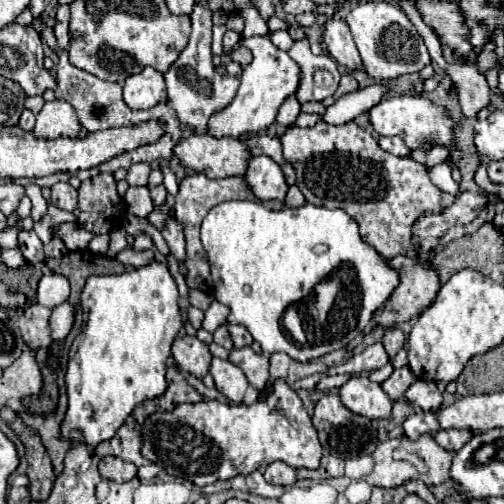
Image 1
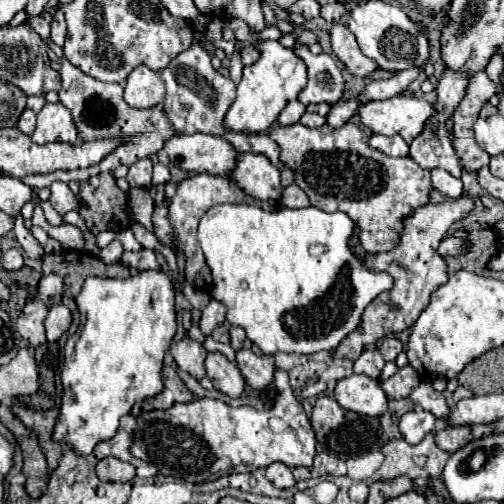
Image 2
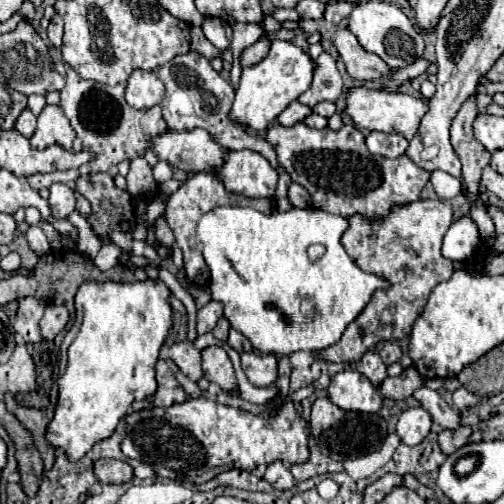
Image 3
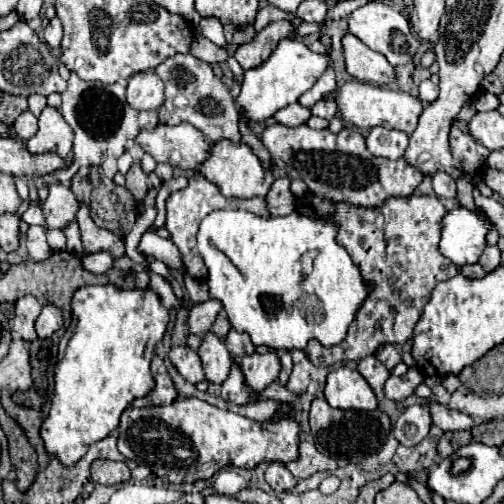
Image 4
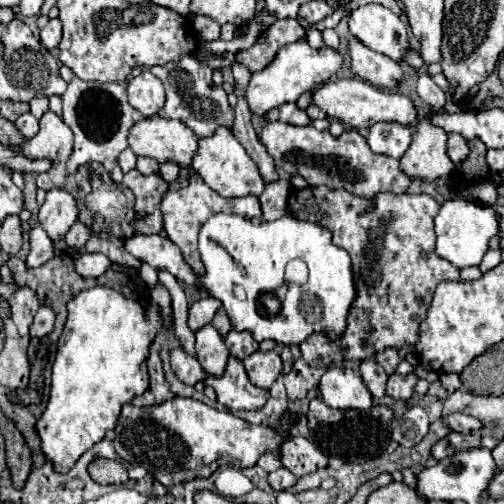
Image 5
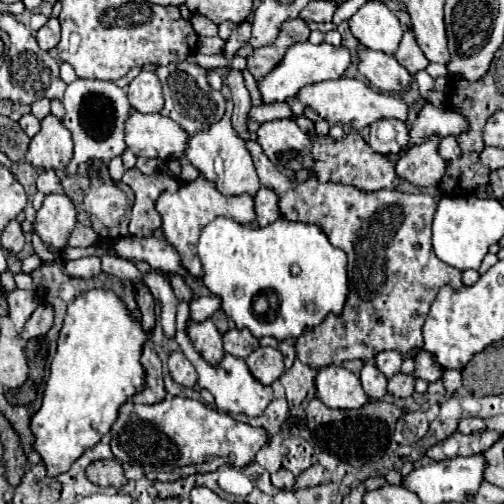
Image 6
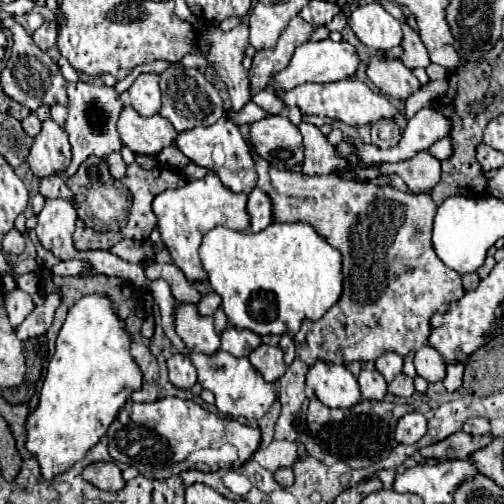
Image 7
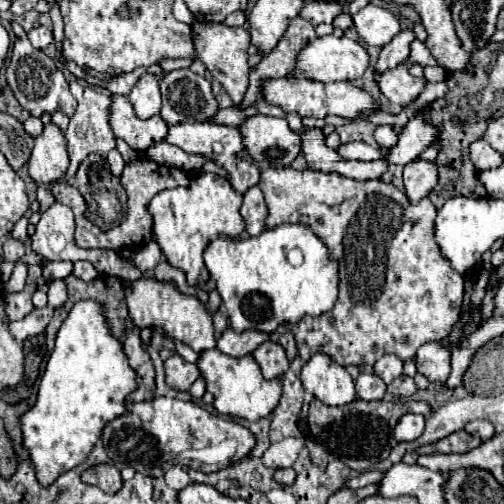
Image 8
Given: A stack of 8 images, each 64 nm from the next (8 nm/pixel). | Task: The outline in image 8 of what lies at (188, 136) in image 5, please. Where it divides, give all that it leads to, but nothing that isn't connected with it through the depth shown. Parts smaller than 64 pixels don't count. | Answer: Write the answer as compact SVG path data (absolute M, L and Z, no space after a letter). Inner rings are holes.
M114 96L110 106L110 124L118 138L122 138L134 150L148 150L168 136L168 124L160 116L142 120L134 114L126 96Z

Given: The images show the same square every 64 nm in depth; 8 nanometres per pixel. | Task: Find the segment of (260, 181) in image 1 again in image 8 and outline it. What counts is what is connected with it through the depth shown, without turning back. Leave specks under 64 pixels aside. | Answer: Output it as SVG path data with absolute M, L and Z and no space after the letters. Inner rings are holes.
M196 122L196 124L178 124L178 126L170 126L168 130L168 144L174 144L178 148L182 148L188 154L198 154L204 156L206 160L214 160L220 168L224 168L228 172L228 182L232 184L232 188L240 194L244 194L248 188L258 184L258 168L254 166L252 160L248 160L246 156L242 156L240 152L244 152L244 144L242 144L242 136L240 130L234 126L224 126L224 124L214 124L214 122Z

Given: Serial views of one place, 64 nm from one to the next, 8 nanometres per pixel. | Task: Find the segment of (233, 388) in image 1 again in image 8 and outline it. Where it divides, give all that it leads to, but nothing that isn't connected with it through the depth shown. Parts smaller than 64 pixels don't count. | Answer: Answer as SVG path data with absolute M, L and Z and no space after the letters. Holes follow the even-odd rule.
M142 278L126 288L126 300L128 300L128 310L130 318L136 322L138 328L144 326L160 326L166 336L182 340L188 344L194 352L204 352L216 348L216 338L214 338L214 326L212 326L212 316L206 312L204 304L192 296L180 294L172 284L168 282L158 282L152 278Z

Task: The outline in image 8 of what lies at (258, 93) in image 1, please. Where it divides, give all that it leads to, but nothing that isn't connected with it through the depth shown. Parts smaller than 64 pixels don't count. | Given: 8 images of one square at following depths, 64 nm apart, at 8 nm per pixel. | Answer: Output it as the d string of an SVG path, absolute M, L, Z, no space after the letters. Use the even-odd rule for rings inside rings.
M324 36L316 38L308 46L304 46L298 52L294 72L290 72L290 78L308 78L308 80L318 80L318 82L338 82L338 80L356 80L364 74L368 68L368 52L362 48L358 42L342 36Z

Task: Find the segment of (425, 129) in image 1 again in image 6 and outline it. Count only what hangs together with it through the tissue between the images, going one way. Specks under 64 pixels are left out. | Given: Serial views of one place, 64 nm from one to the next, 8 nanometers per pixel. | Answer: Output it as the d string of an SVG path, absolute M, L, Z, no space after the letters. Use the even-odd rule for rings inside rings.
M336 78L336 80L304 86L298 92L298 98L304 102L304 106L316 110L330 124L348 124L354 130L366 128L374 124L376 120L384 120L384 118L398 118L406 122L408 112L410 112L410 106L400 96L378 92L358 78Z

